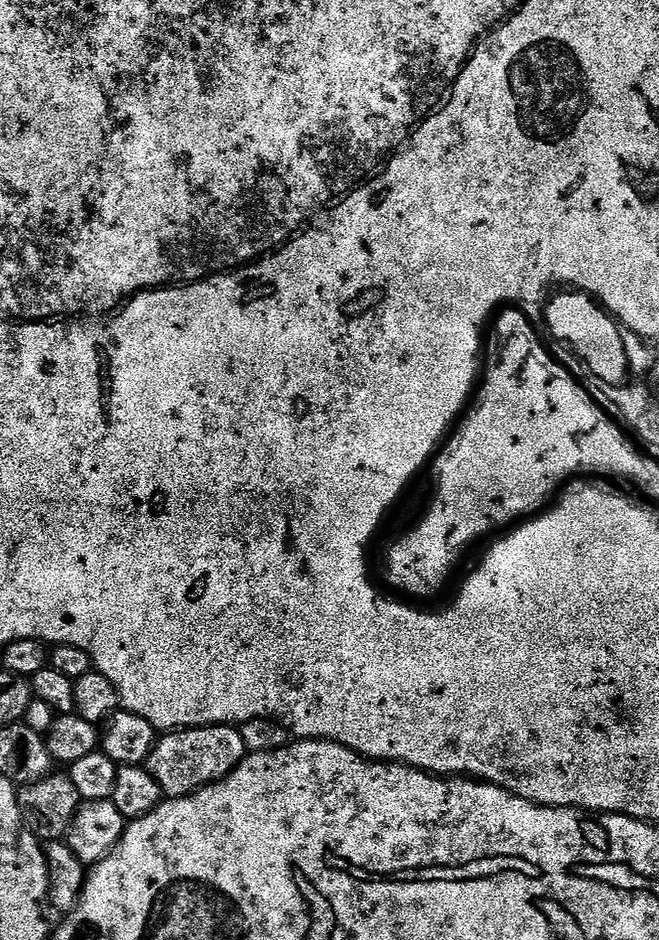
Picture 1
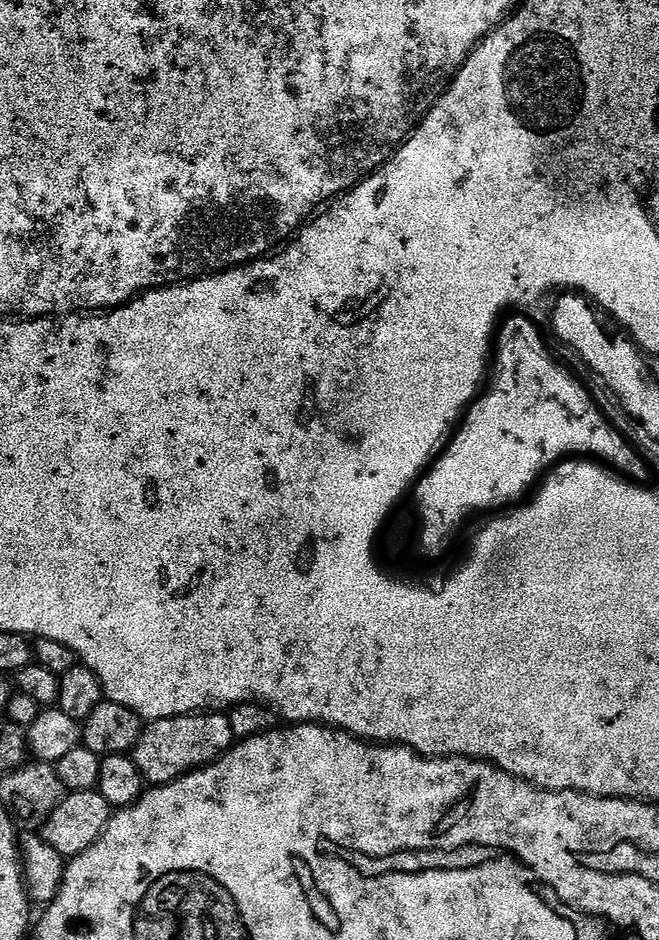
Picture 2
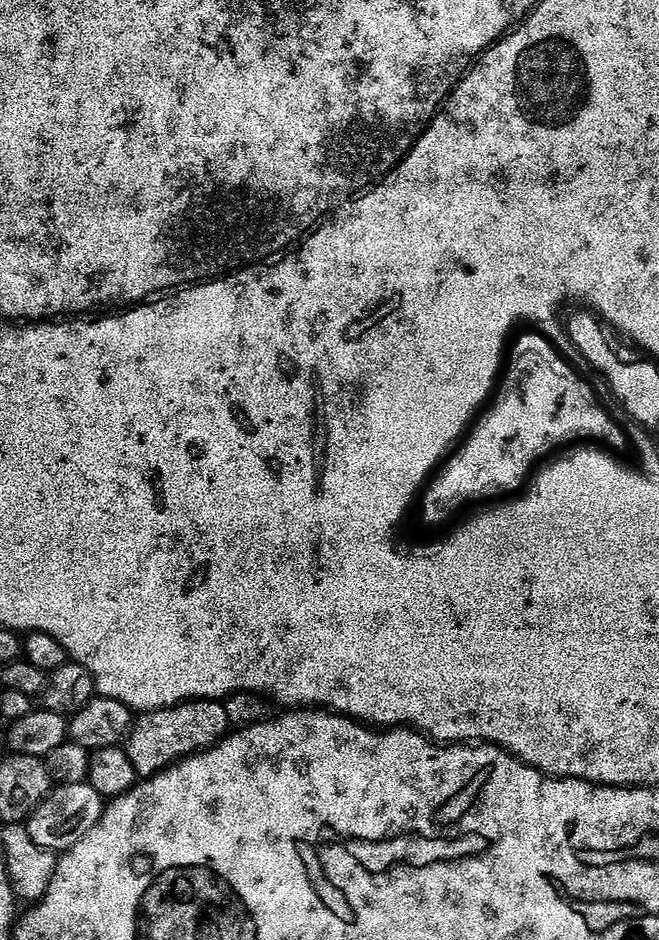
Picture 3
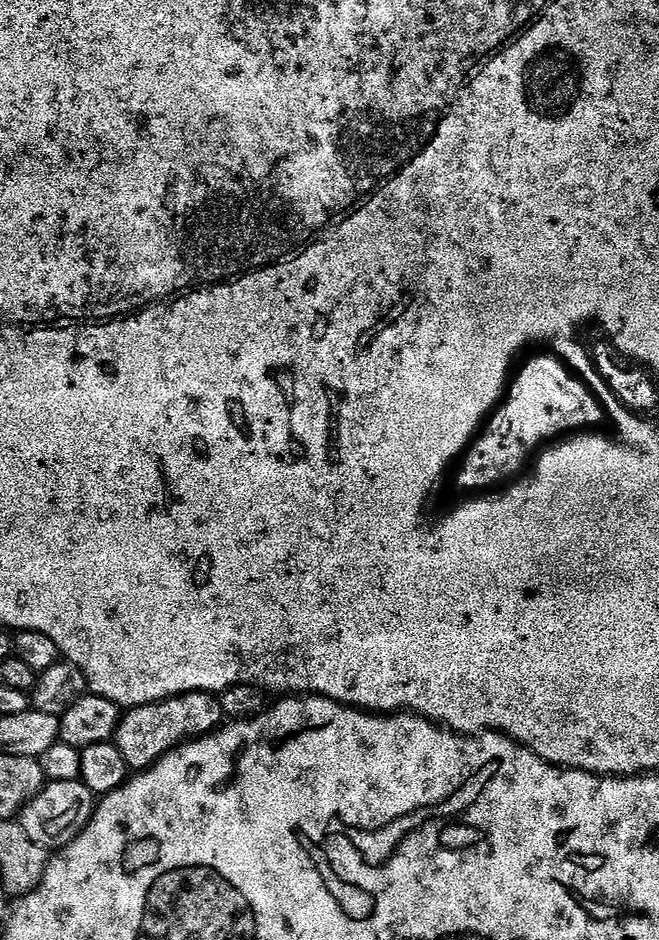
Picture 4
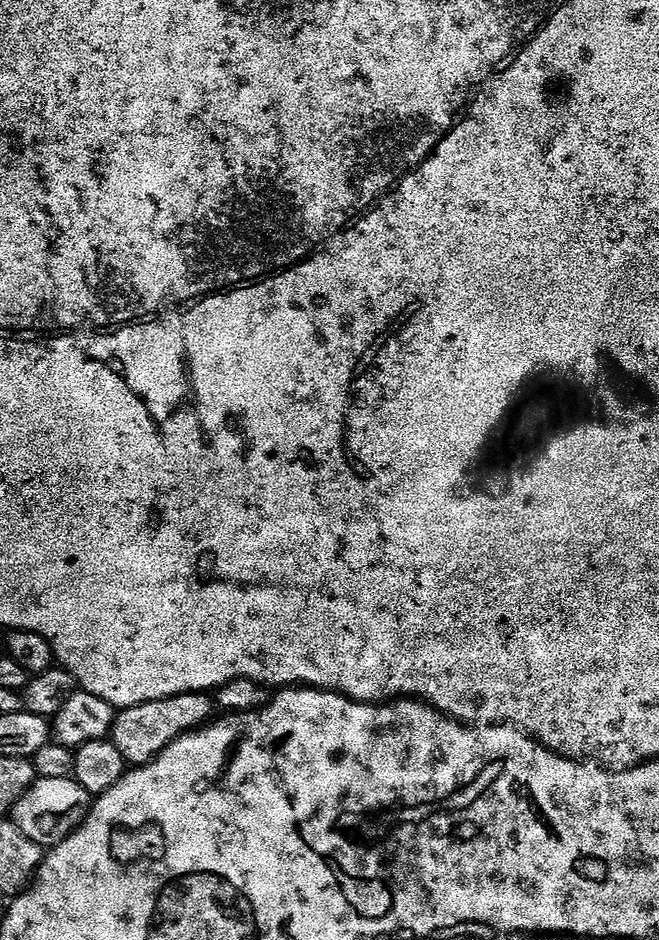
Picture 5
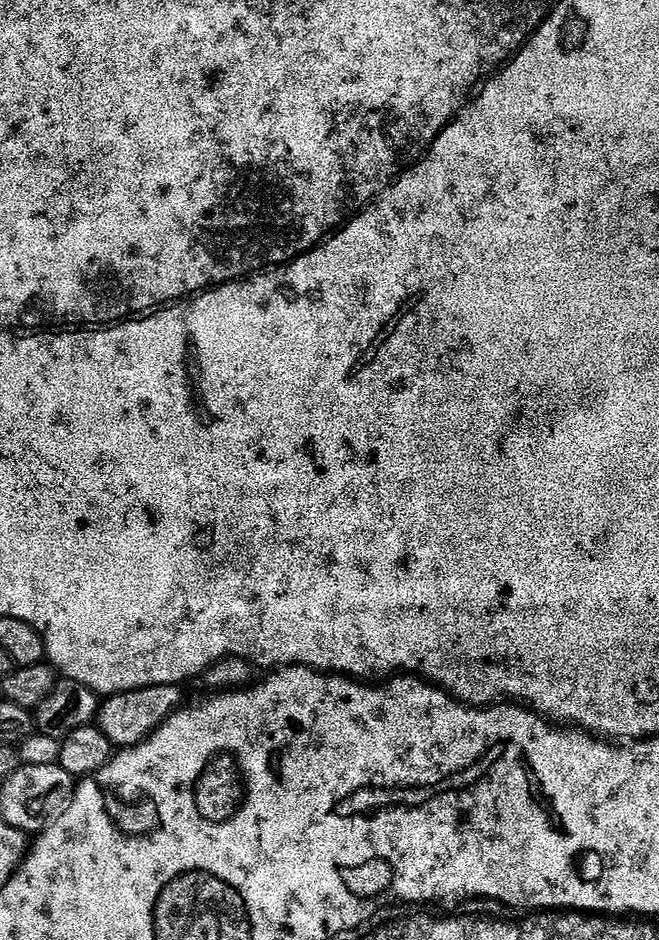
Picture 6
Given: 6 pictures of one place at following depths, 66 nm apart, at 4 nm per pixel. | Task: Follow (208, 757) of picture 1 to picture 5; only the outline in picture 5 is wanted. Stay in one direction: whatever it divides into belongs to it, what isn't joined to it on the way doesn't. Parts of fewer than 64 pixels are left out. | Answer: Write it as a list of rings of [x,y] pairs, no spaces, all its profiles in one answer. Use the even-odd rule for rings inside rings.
[[[182,692],[119,709],[112,718],[112,745],[122,754],[125,765],[143,766],[177,736],[209,723],[214,716],[212,708],[214,700],[208,692]]]

